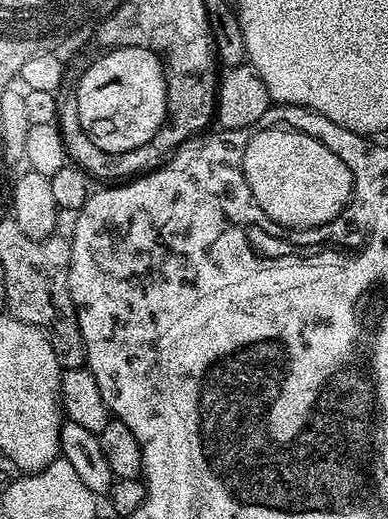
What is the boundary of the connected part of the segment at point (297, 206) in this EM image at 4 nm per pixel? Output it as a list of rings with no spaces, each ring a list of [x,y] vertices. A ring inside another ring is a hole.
[[[285,127],[255,129],[246,139],[240,165],[253,198],[281,229],[306,230],[332,221],[349,202],[354,186],[351,169],[342,157],[320,144],[312,134],[287,130]]]

